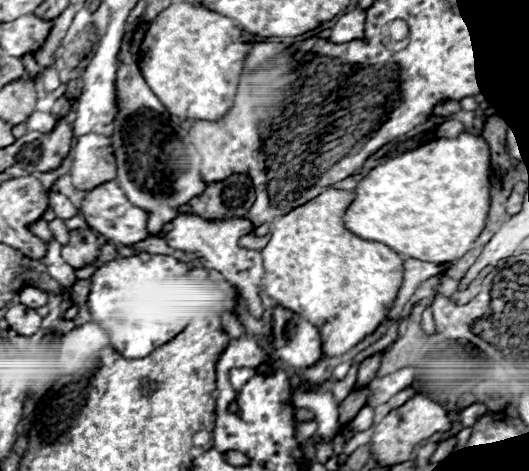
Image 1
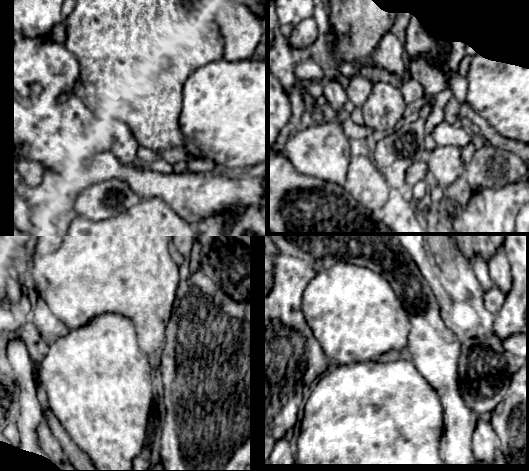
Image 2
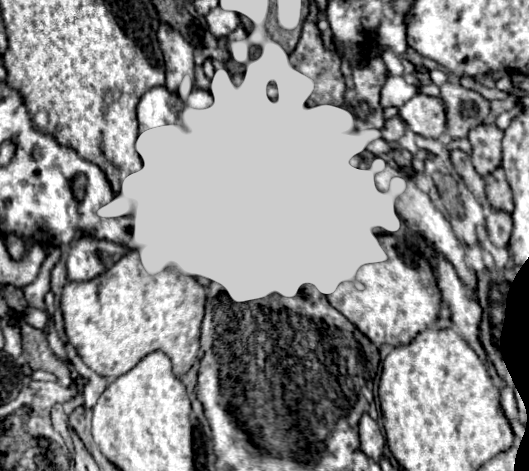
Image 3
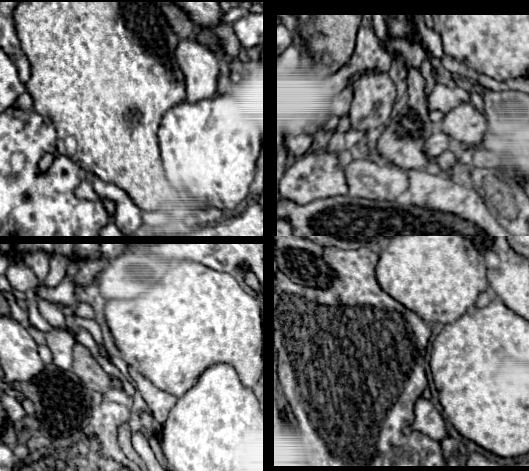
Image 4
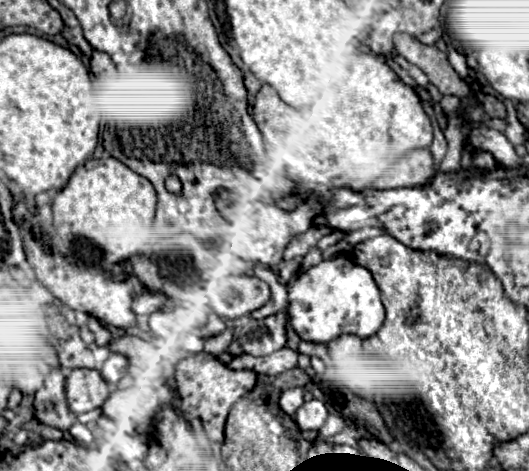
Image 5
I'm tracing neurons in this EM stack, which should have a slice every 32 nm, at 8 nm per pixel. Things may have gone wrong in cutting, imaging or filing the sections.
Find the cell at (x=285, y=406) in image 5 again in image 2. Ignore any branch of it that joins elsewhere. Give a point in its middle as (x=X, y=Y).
(x=304, y=36)

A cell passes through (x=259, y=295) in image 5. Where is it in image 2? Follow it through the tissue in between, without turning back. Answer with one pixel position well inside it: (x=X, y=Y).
(x=324, y=152)

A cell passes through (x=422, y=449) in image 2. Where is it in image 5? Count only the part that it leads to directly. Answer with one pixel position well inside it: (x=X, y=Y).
(x=30, y=103)

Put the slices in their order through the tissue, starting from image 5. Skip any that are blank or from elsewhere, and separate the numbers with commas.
5, 3, 1, 4, 2

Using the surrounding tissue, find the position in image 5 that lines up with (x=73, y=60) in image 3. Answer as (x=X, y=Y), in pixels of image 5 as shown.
(x=459, y=347)

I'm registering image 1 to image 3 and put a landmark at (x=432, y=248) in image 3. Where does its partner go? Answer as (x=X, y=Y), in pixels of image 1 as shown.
(x=128, y=38)

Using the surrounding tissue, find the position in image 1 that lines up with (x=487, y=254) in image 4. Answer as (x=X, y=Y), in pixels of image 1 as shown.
(x=150, y=16)

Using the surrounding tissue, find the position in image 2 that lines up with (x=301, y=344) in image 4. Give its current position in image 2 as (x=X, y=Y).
(x=191, y=344)

